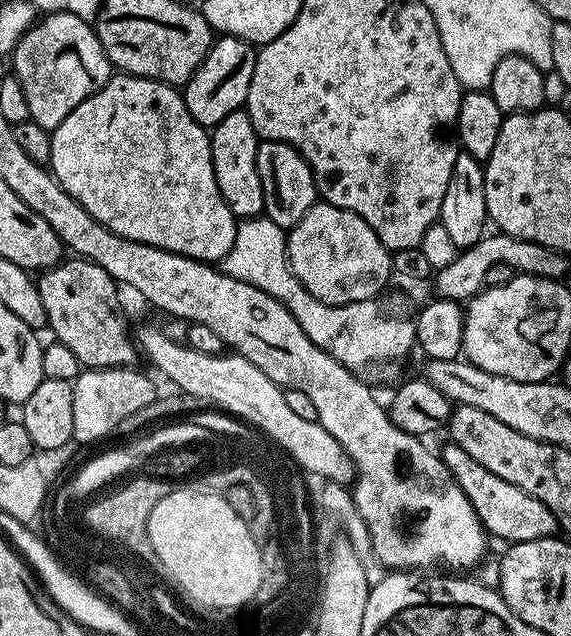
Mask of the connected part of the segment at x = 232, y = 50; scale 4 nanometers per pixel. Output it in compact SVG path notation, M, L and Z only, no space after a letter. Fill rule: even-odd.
M219 35L212 42L209 53L203 58L203 64L196 69L181 91L189 113L202 127L215 127L225 121L229 113L240 110L246 104L249 85L253 81L256 54L252 44L232 35Z

